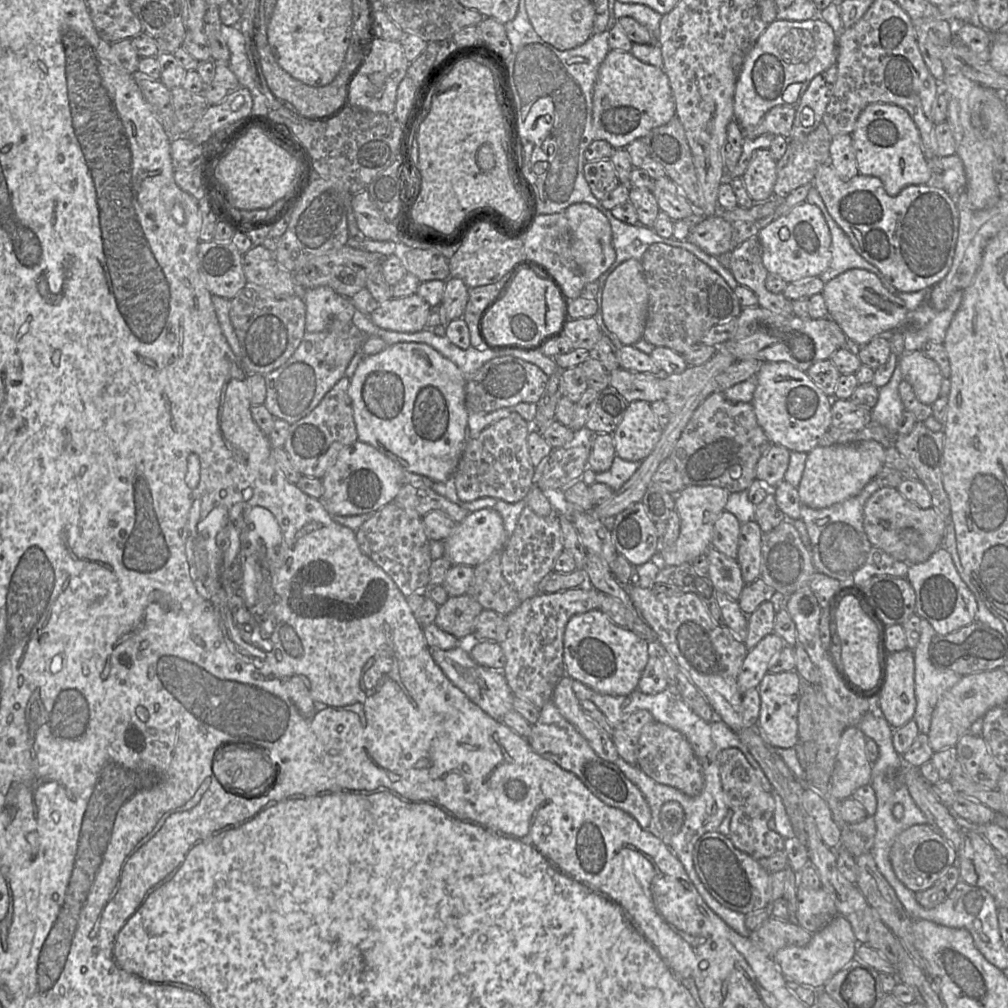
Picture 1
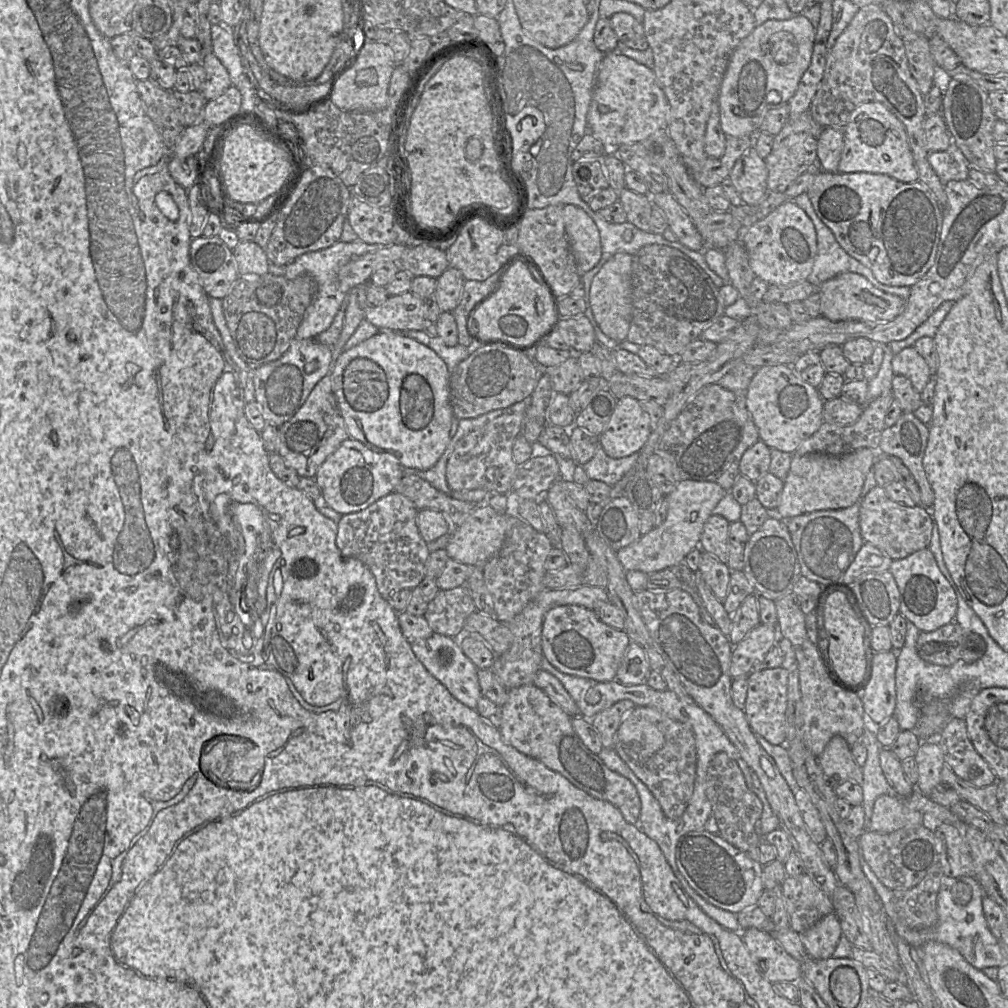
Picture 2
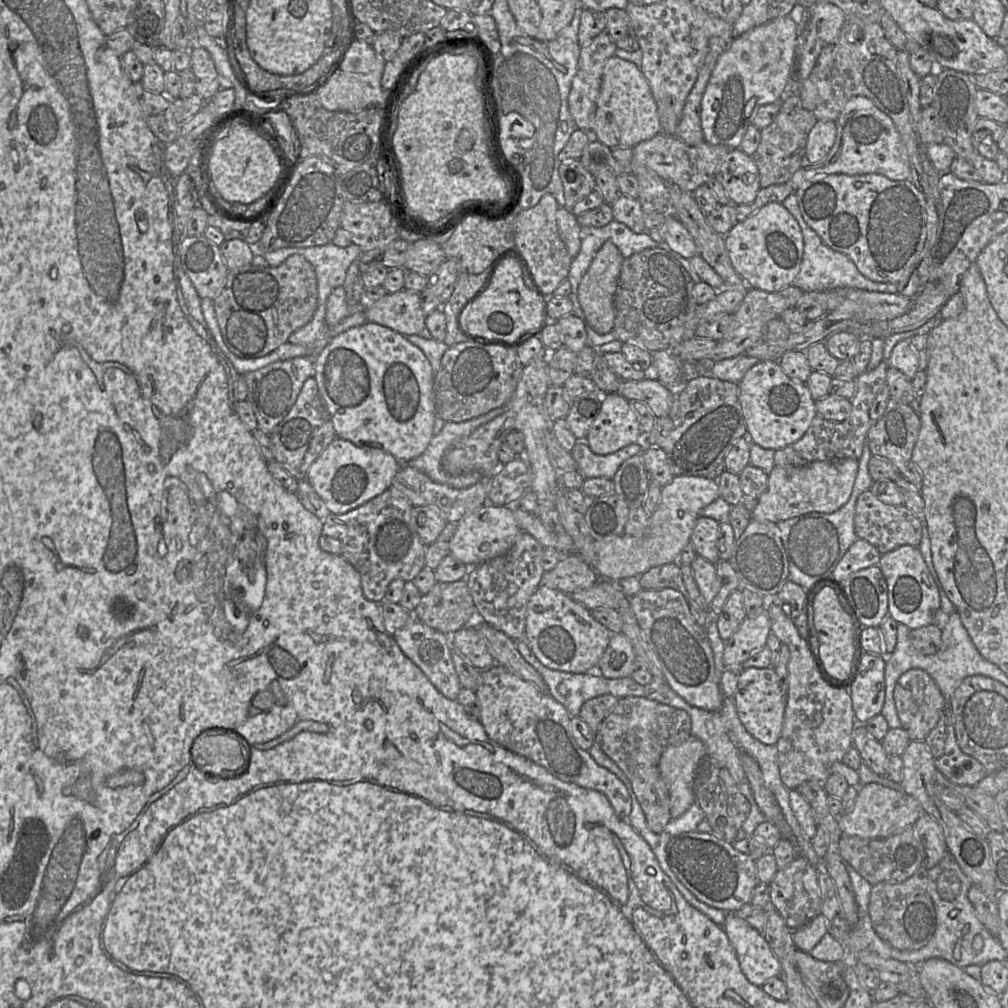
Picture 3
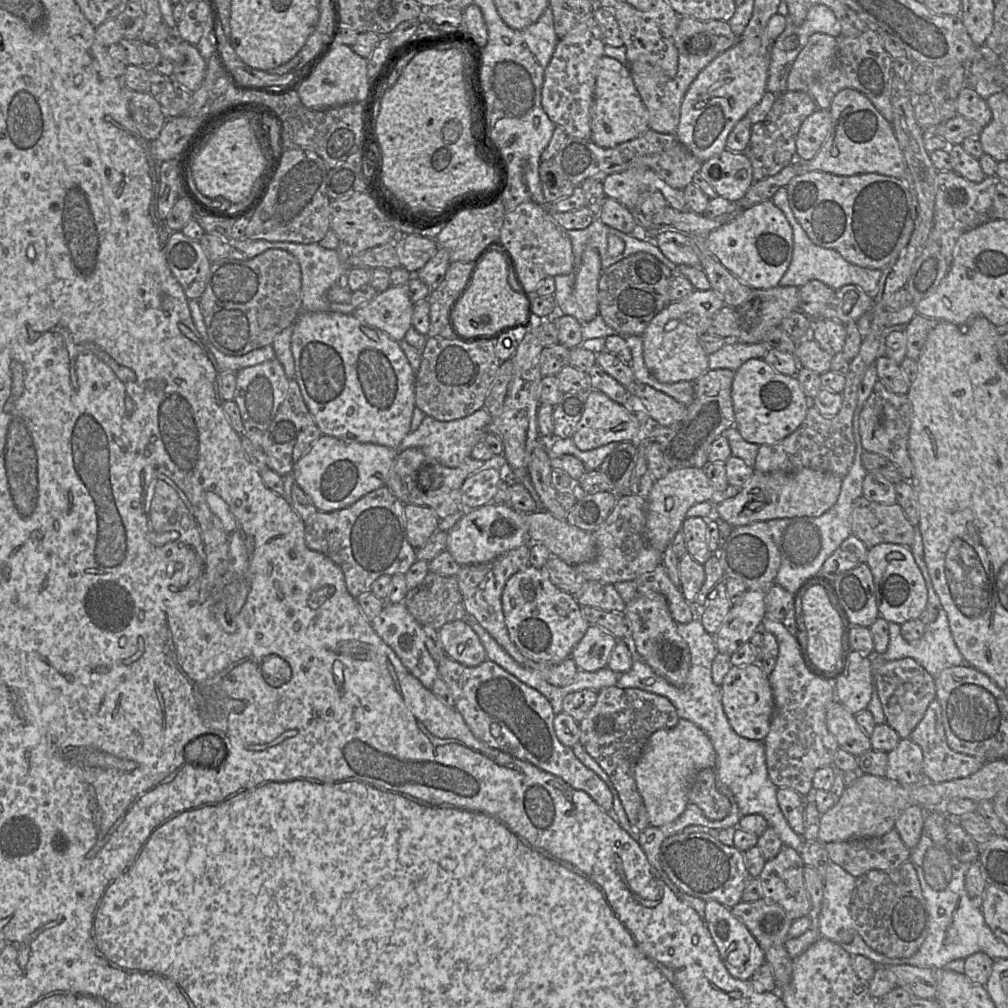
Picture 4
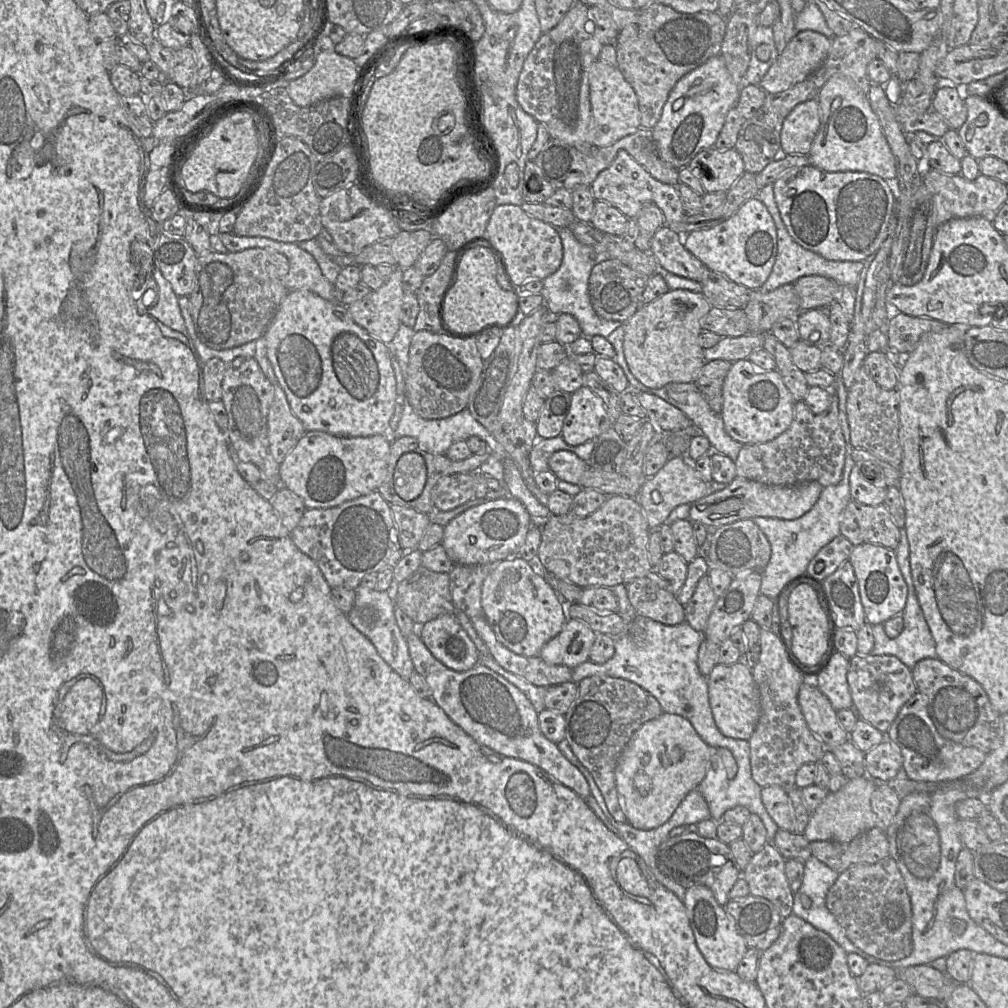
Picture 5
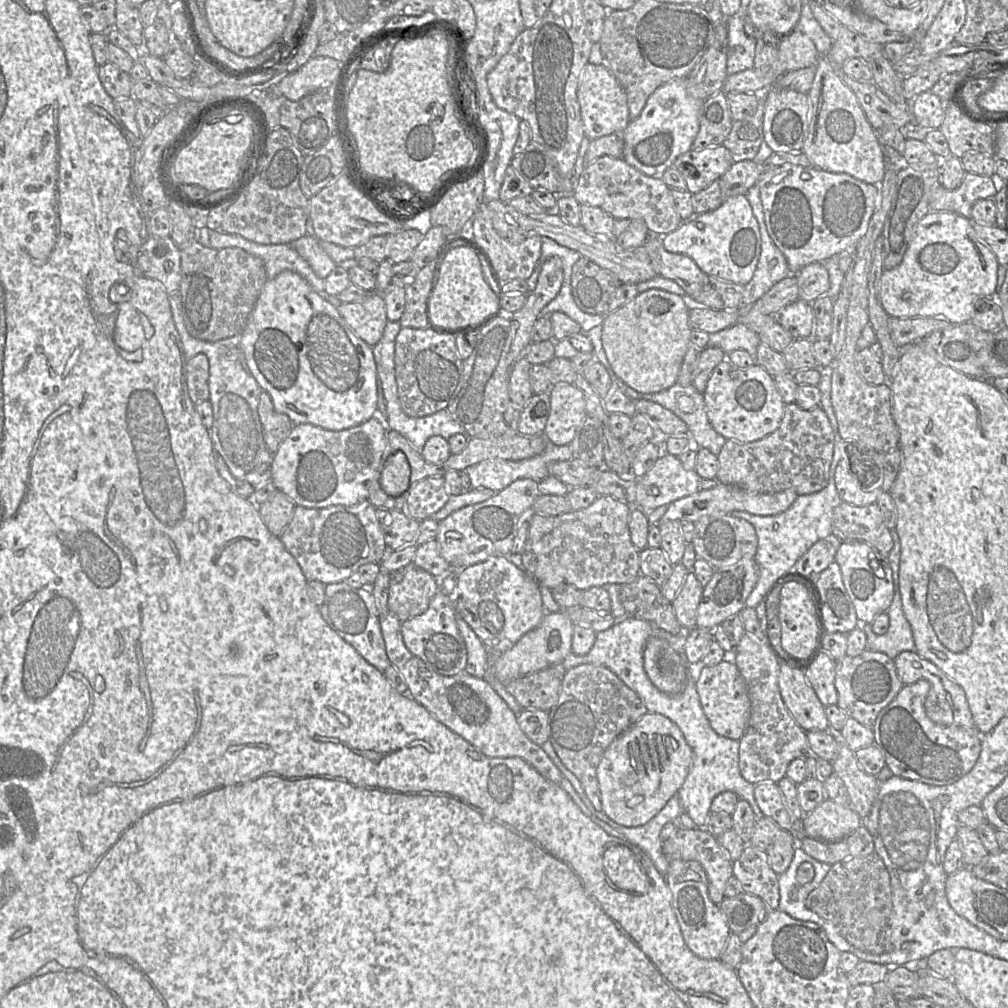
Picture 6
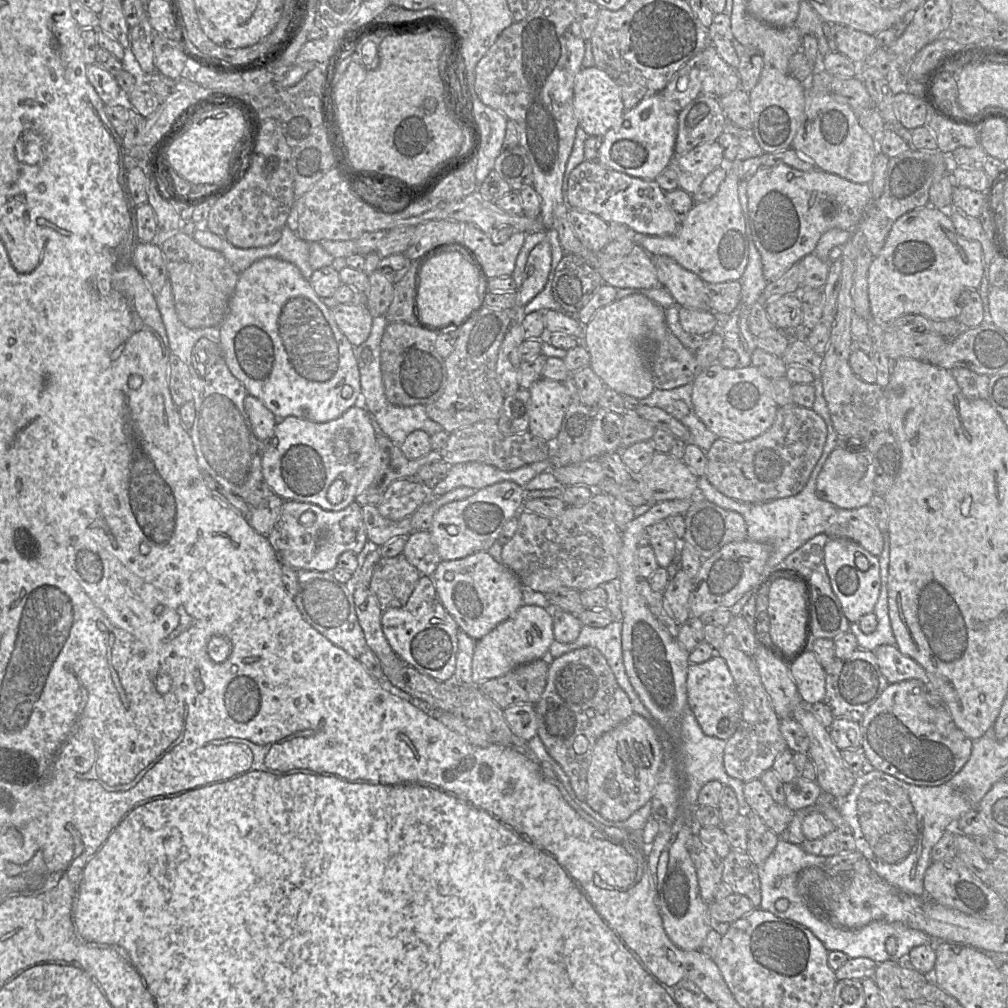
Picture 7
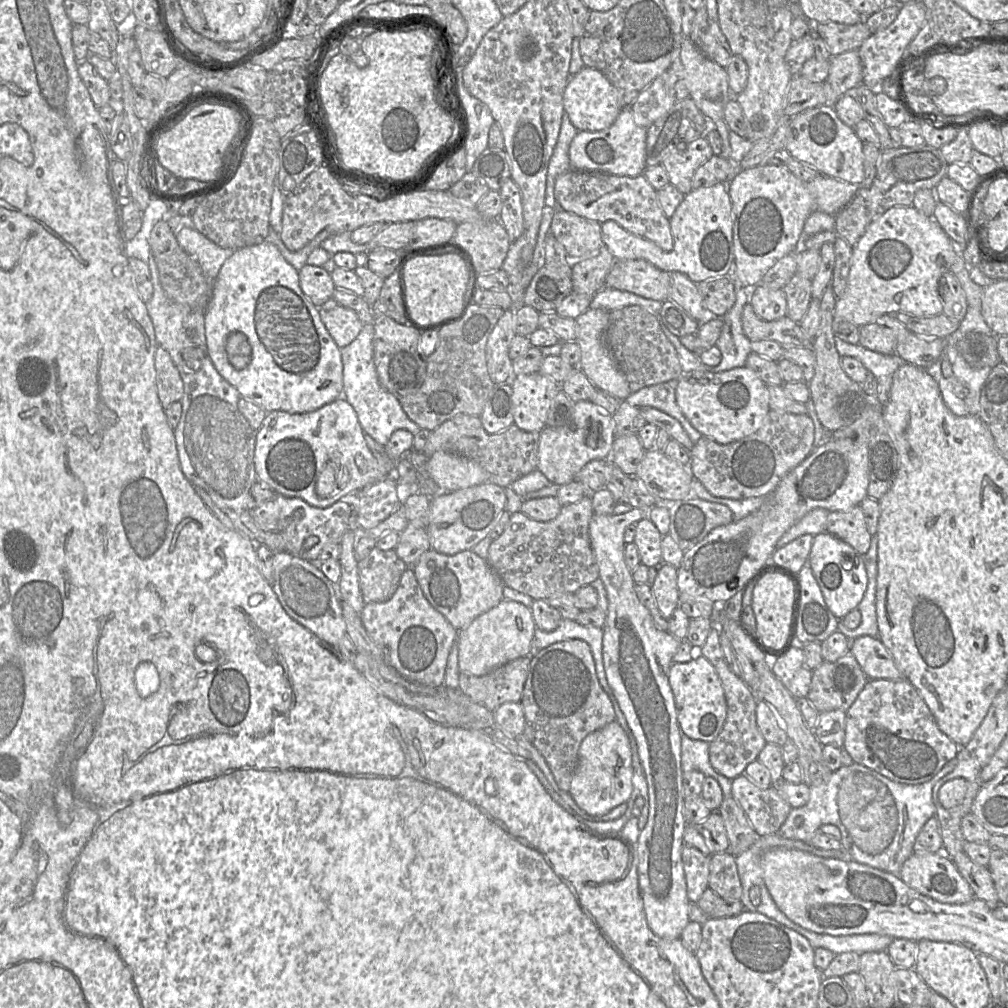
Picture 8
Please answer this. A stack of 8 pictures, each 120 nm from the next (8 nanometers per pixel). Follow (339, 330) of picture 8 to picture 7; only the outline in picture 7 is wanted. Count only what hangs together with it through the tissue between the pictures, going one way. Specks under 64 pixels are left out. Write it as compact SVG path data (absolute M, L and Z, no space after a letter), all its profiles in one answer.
M339 303L331 311L338 327L353 346L367 340L374 318L367 306Z

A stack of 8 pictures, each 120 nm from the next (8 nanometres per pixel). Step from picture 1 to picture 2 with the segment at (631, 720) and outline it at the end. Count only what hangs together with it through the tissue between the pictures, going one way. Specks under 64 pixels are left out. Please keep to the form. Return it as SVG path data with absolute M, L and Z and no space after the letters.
M621 700L607 709L598 712L590 720L600 736L603 747L613 749L616 742L616 734L621 722L635 707L634 702Z

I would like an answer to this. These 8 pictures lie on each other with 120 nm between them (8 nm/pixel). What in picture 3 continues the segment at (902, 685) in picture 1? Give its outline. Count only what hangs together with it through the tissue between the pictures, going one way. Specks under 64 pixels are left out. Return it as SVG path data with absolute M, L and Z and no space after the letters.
M864 652L859 665L859 675L849 693L858 723L866 723L881 713L885 702L886 659Z

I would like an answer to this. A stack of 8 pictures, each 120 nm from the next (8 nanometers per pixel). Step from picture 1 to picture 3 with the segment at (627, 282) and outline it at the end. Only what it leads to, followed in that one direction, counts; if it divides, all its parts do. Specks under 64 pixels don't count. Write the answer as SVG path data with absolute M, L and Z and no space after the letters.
M606 241L596 253L578 285L577 297L585 319L599 334L607 334L614 329L614 297L623 261L624 257L617 246L611 241Z

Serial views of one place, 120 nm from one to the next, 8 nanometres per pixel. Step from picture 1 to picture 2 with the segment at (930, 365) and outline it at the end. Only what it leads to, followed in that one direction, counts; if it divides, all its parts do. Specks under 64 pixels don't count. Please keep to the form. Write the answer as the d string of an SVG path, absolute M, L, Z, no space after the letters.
M913 346L906 347L893 356L892 369L895 375L909 378L919 394L932 378L926 360Z

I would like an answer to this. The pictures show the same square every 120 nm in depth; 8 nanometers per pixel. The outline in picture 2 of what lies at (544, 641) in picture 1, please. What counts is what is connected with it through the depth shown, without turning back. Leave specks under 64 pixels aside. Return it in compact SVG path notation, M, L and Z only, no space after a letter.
M599 586L543 589L518 615L506 623L513 634L513 642L506 652L495 657L491 668L500 684L507 689L533 684L535 675L542 669L541 662L544 658L541 643L542 626L544 616L550 609L562 605L578 605L594 611L609 602L607 590Z

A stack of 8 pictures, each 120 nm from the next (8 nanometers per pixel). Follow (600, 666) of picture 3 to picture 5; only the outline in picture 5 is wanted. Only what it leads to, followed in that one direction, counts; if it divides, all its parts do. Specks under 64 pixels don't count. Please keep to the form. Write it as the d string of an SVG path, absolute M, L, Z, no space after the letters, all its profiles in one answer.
M569 618L562 631L544 645L539 657L548 664L572 669L589 660L596 634L585 622Z

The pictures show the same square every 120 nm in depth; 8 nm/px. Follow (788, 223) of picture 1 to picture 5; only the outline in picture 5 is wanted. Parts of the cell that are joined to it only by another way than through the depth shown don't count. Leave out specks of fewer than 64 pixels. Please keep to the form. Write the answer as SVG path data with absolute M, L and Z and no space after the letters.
M756 197L745 202L731 217L715 227L683 235L683 245L710 271L724 275L736 284L758 290L768 279L777 257L777 230L767 207Z

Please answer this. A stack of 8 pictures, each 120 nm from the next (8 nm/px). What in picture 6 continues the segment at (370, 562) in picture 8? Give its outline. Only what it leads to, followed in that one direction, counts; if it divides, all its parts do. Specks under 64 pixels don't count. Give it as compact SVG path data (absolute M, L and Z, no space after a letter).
M410 563L390 574L389 611L404 622L423 614L440 589L440 580Z

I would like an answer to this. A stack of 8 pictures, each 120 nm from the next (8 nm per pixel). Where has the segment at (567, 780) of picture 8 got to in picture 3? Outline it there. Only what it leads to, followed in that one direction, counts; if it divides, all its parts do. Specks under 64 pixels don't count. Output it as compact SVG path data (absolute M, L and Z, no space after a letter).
M635 696L619 698L595 734L595 743L630 780L632 791L653 832L660 833L672 819L670 794L659 771L661 755L666 747L682 744L691 735L691 719L687 712Z

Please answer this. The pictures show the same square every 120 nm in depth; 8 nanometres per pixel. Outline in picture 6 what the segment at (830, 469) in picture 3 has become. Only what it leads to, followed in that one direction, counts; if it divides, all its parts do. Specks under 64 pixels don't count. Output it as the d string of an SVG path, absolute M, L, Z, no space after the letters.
M719 484L708 490L700 489L696 493L680 498L667 506L657 524L668 521L688 520L695 522L702 516L712 514L729 514L732 511L746 511L751 514L767 516L776 515L787 510L799 495L793 490L783 490L775 493L754 493L733 485Z

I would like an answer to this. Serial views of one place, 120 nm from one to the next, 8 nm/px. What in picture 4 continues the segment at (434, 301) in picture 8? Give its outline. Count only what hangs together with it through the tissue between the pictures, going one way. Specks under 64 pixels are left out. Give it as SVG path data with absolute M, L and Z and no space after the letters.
M491 252L476 264L468 285L458 297L452 317L459 333L482 336L500 334L512 326L530 322L532 313L531 298L515 284L510 261Z

